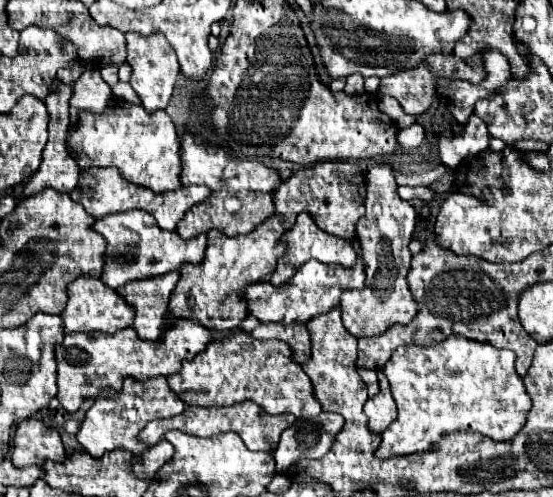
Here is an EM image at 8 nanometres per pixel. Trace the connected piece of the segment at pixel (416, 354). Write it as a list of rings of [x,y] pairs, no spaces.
[[[447,337],[443,345],[403,345],[399,347],[383,373],[391,381],[393,397],[397,401],[397,419],[381,433],[381,445],[375,451],[379,459],[387,459],[393,455],[411,455],[429,449],[435,441],[439,441],[441,431],[455,429],[471,429],[493,441],[507,441],[515,437],[515,433],[523,427],[527,419],[527,411],[531,403],[525,401],[525,413],[522,411],[523,400],[527,399],[525,385],[515,373],[515,353],[505,349],[495,349],[491,345],[479,341],[467,341],[465,337]]]

